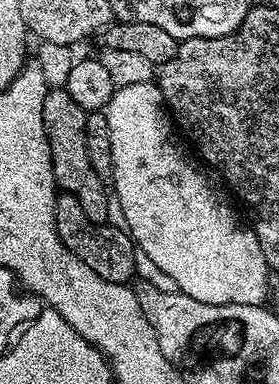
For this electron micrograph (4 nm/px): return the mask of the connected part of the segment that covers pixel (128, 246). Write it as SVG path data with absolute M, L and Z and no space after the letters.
M67 193L56 196L54 221L56 235L62 241L62 245L66 245L66 249L70 249L82 262L90 265L90 269L94 269L98 277L106 277L106 281L115 283L128 283L137 274L136 252L138 248L127 230L108 223L90 221L90 217L86 217L86 209L82 209L80 200Z

